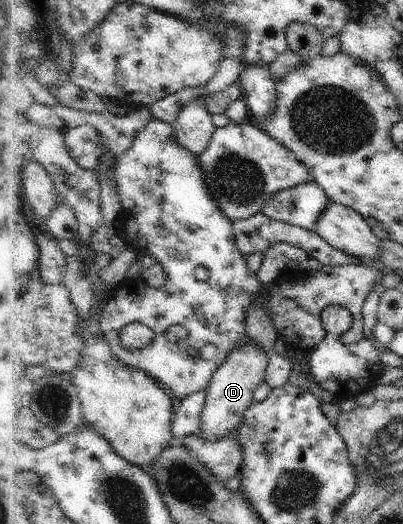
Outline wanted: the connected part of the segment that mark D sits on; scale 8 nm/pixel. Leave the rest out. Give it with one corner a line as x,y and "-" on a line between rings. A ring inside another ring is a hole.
252,342
240,349
235,348
229,359
217,370
209,386
205,409
201,414
201,438
216,442
241,427
245,422
246,413
255,403
255,392
265,380
268,366
269,352
264,352

